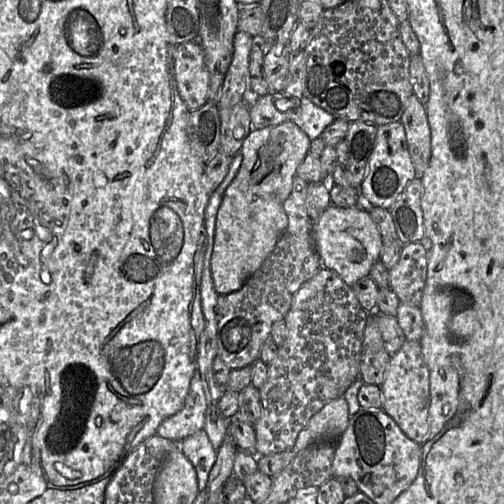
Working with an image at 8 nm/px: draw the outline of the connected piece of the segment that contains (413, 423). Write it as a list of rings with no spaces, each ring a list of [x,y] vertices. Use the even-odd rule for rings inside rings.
[[[406,340],[399,351],[391,356],[380,390],[382,409],[410,439],[423,443],[430,430],[430,373],[423,360],[420,342]]]

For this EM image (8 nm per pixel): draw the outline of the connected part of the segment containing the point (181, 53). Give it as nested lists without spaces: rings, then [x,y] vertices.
[[[198,41],[176,45],[174,72],[177,90],[189,111],[197,110],[209,101],[210,77],[204,52]]]

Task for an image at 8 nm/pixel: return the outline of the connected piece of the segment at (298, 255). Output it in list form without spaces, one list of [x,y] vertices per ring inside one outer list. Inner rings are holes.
[[[298,176],[294,177],[291,193],[283,202],[288,226],[273,251],[246,280],[241,289],[218,295],[216,304],[217,356],[231,370],[251,365],[260,358],[262,345],[271,337],[273,324],[284,320],[291,307],[294,294],[322,267],[314,242],[313,221],[306,207],[308,187],[309,182]]]

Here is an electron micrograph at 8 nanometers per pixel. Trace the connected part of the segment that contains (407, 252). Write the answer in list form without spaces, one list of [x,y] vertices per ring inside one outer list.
[[[424,243],[405,244],[397,264],[388,271],[390,288],[400,303],[420,307],[428,272],[428,250]]]

